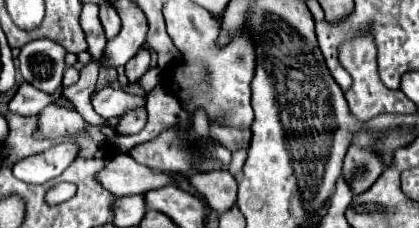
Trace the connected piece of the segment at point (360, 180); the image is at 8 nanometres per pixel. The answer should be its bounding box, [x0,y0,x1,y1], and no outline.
[341,145,385,195]

